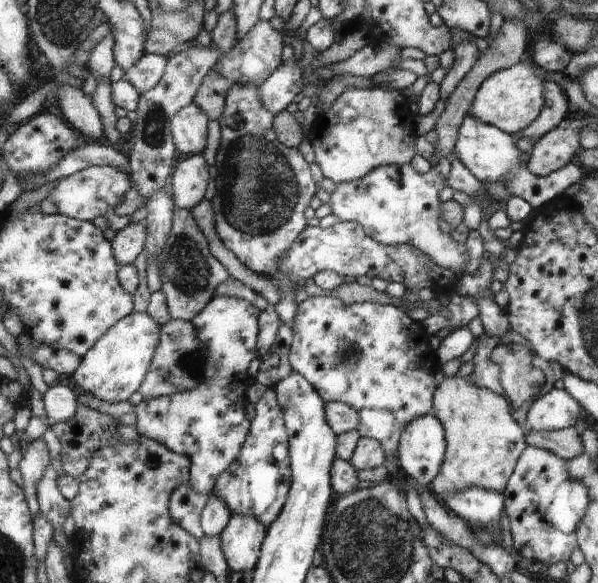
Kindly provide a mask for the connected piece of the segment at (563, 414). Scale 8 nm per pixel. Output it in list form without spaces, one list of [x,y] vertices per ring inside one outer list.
[[[553,388],[532,404],[521,426],[525,433],[563,430],[579,422],[580,410],[579,402],[565,389]]]

